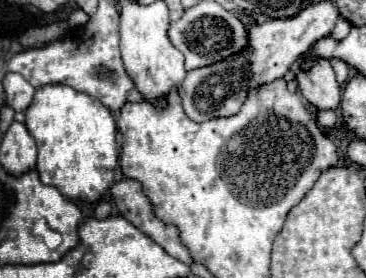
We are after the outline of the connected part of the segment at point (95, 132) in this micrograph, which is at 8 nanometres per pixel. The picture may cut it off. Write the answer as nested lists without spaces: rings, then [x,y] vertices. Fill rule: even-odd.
[[[47,84],[35,90],[33,102],[25,112],[25,124],[31,136],[37,142],[39,156],[37,156],[37,172],[43,184],[59,188],[67,198],[87,198],[85,202],[97,202],[105,196],[109,186],[113,184],[113,170],[117,166],[117,126],[111,116],[111,112],[97,100],[87,96],[85,92],[79,92],[67,84]]]

